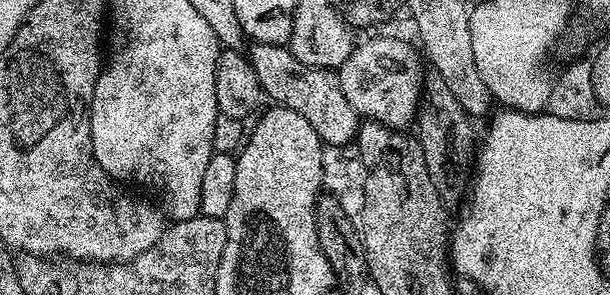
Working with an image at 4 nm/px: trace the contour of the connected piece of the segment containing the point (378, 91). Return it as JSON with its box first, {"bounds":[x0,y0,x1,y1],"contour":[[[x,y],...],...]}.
{"bounds":[337,35,425,130],"contour":[[[385,35],[382,39],[369,39],[366,43],[358,42],[347,61],[337,69],[340,77],[340,89],[344,97],[350,102],[358,116],[377,122],[387,124],[397,130],[408,128],[414,122],[420,106],[421,92],[424,90],[425,72],[421,69],[423,61],[418,48],[401,39],[392,39]]]}

